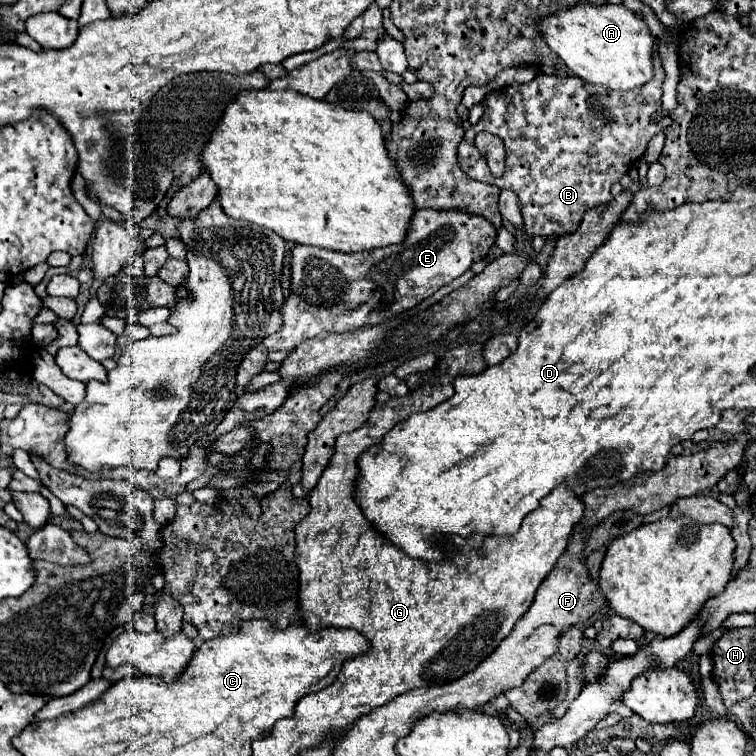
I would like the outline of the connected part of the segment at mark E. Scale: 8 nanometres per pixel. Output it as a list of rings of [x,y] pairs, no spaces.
[[[416,210],[404,242],[396,246],[384,246],[380,250],[364,250],[360,254],[336,254],[336,250],[320,250],[316,246],[294,246],[292,256],[292,286],[284,306],[280,308],[284,318],[284,328],[272,338],[264,338],[268,350],[294,350],[308,338],[320,332],[346,332],[364,324],[378,324],[392,314],[410,310],[422,300],[430,298],[436,290],[450,284],[454,278],[462,276],[476,260],[484,258],[494,244],[496,228],[488,224],[482,216],[466,214],[462,210]]]

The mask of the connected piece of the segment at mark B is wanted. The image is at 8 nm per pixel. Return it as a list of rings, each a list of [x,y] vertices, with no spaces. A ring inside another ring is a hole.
[[[654,50],[654,76],[650,82],[636,90],[620,92],[604,86],[592,86],[576,76],[546,76],[538,74],[528,84],[510,84],[484,98],[486,112],[476,124],[478,132],[486,130],[504,140],[506,146],[506,170],[496,178],[498,188],[510,188],[518,200],[524,216],[524,226],[530,236],[564,236],[572,234],[582,216],[600,204],[612,200],[610,188],[618,182],[634,162],[638,162],[648,142],[668,126],[666,118],[654,118],[654,112],[662,108],[662,82],[664,68],[660,54]],[[542,218],[550,218],[554,224],[542,224]]]

